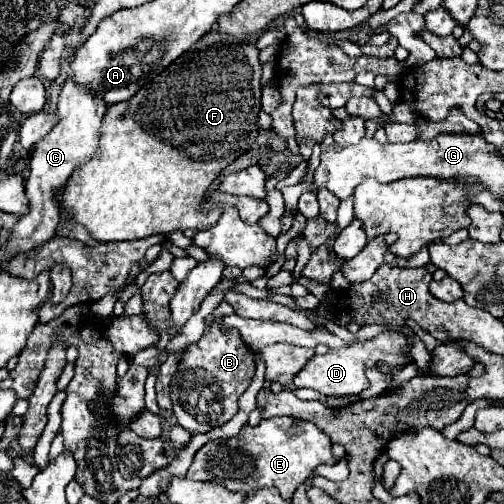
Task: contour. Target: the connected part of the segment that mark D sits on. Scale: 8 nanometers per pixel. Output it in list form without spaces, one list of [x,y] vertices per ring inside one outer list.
[[[386,331],[386,333],[380,333],[380,335],[366,339],[366,341],[354,341],[354,343],[348,343],[346,347],[330,349],[324,355],[316,353],[302,367],[302,371],[292,379],[292,383],[294,383],[294,387],[310,387],[310,389],[316,389],[318,393],[330,395],[330,397],[334,397],[334,395],[358,395],[368,387],[368,379],[364,377],[366,367],[376,367],[378,361],[388,363],[390,367],[408,363],[408,359],[400,355],[400,351],[406,347],[406,343],[408,341],[402,333]]]

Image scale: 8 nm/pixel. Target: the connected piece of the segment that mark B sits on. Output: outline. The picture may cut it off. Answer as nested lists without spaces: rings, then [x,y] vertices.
[[[220,319],[214,321],[210,329],[202,335],[202,339],[186,349],[176,375],[170,383],[172,397],[172,413],[178,419],[178,425],[188,433],[208,433],[214,427],[222,427],[230,421],[238,411],[238,399],[252,383],[256,373],[254,351],[244,345],[238,331],[222,333]]]

